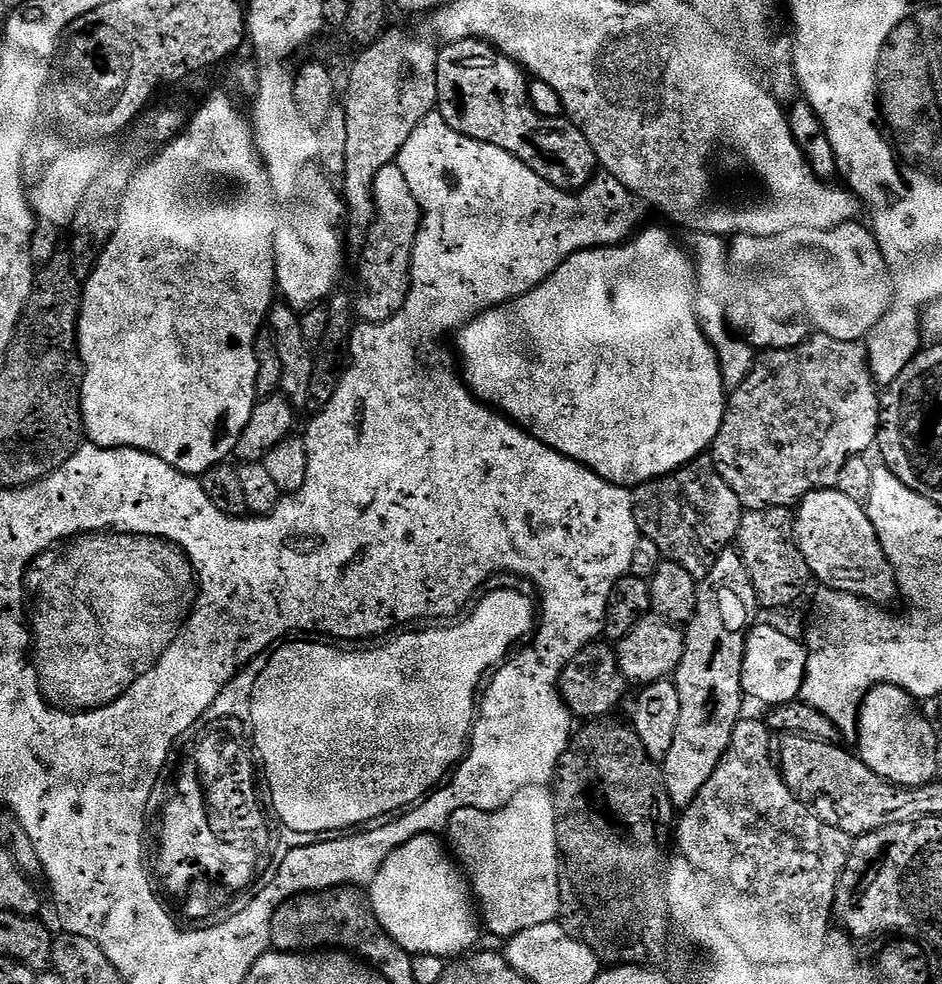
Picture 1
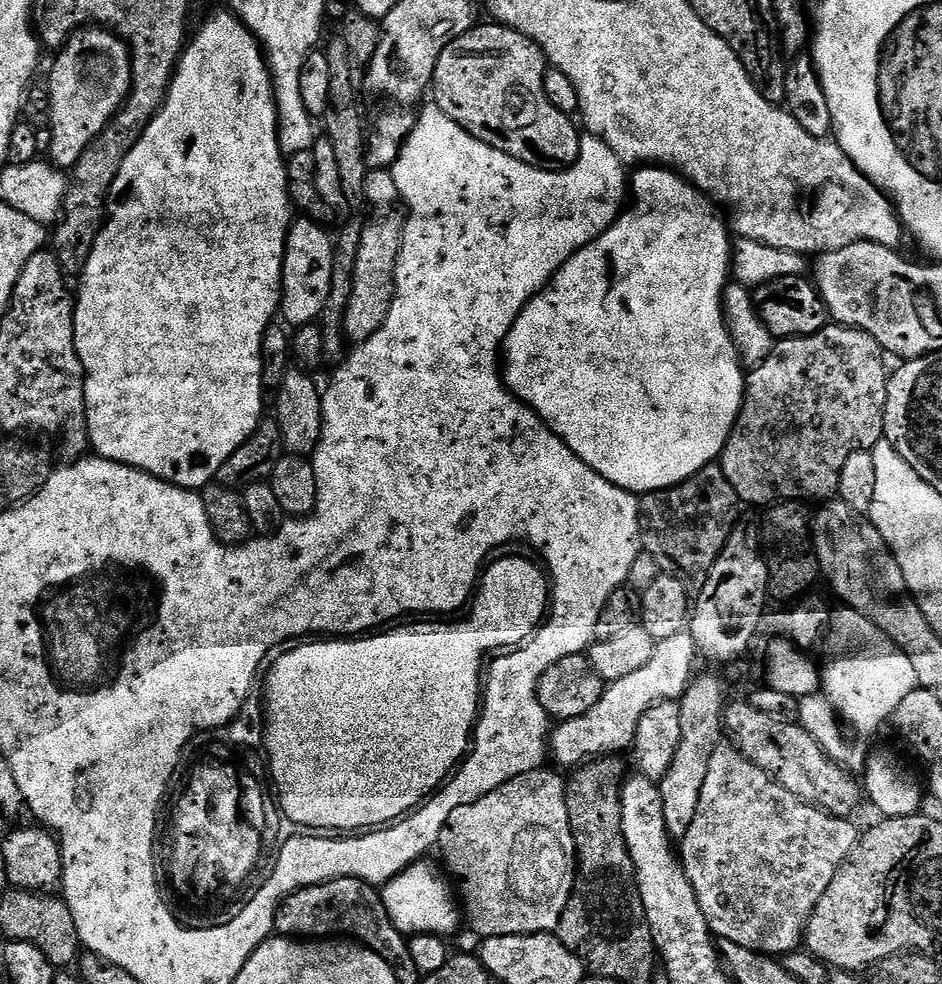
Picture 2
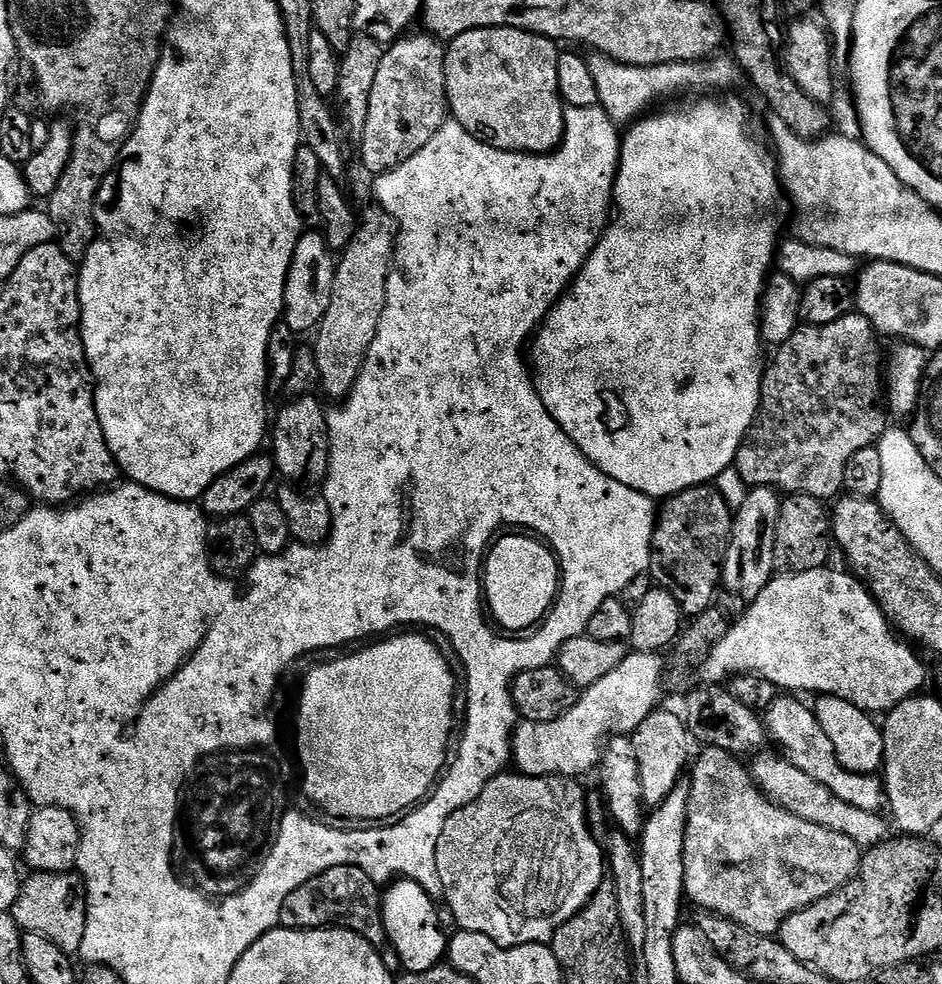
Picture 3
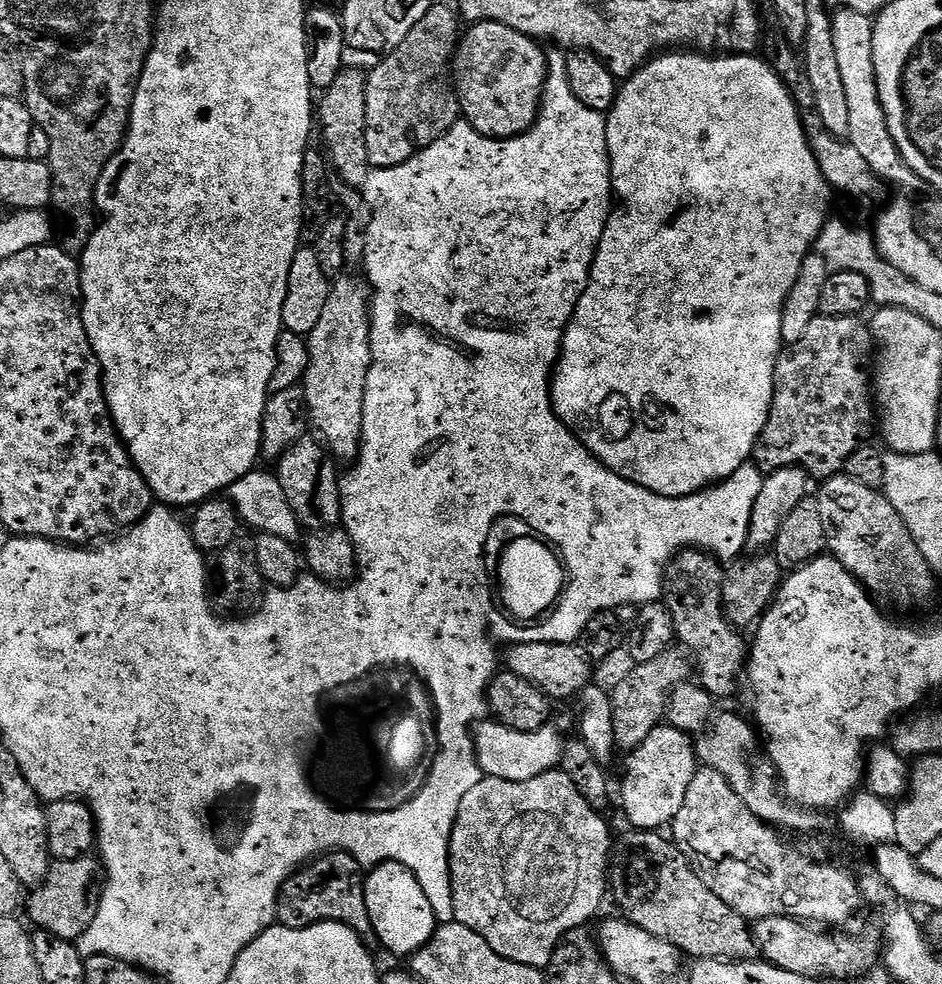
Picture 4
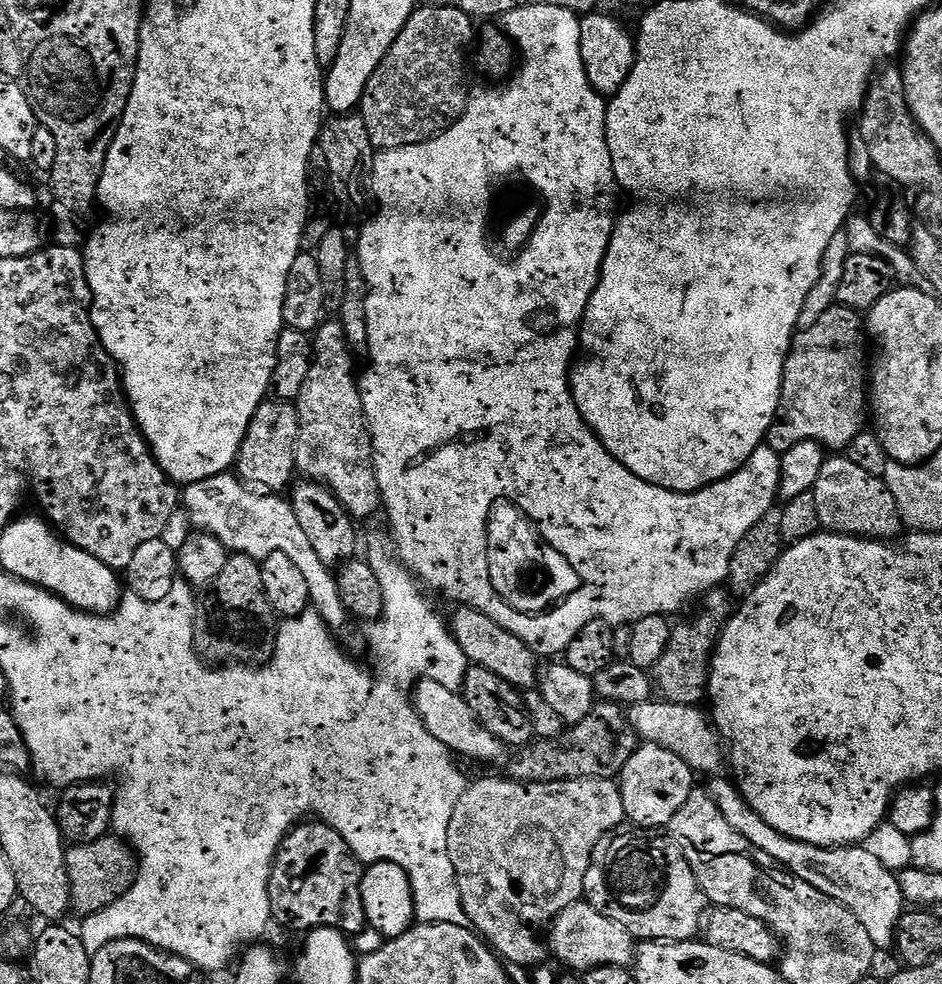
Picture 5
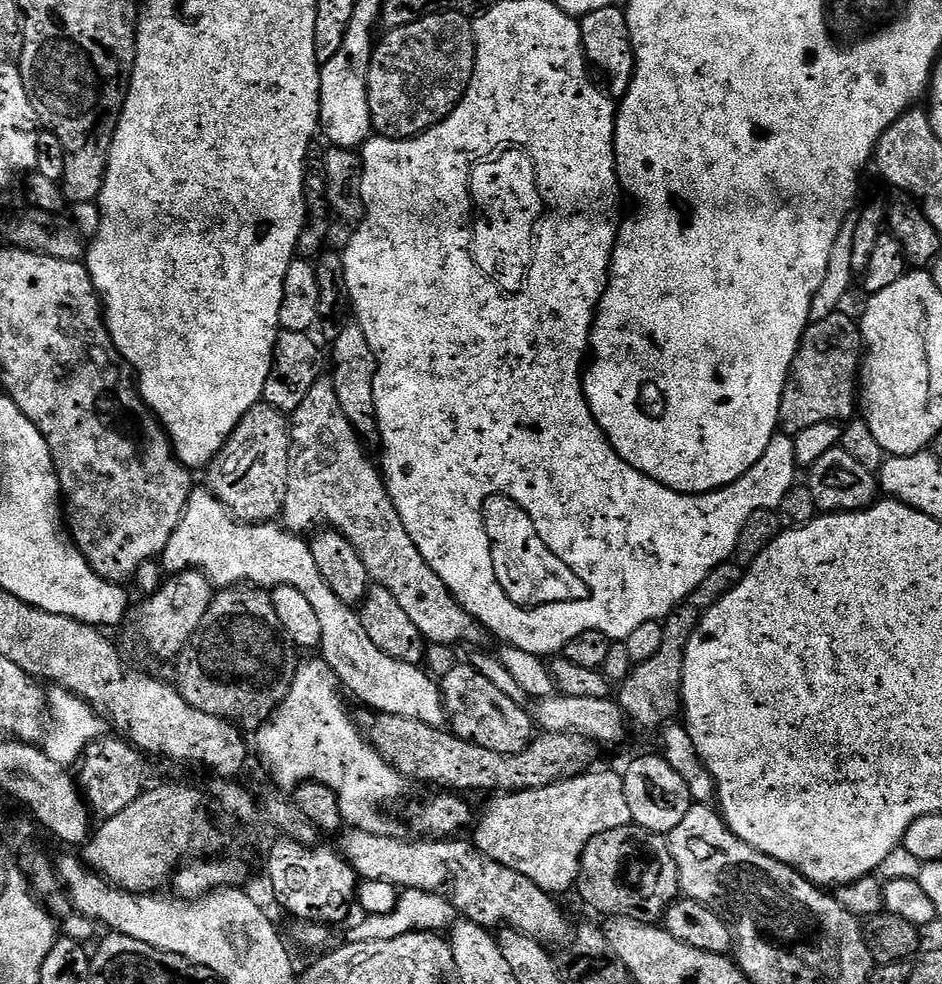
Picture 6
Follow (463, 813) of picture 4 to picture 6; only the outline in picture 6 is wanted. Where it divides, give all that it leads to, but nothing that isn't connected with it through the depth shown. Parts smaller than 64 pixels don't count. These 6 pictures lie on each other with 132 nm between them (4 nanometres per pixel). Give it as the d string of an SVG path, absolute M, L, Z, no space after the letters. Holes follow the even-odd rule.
M589 770L581 776L570 776L545 788L497 795L493 799L496 801L481 816L479 813L475 821L474 843L477 850L518 874L526 874L526 878L530 878L530 882L534 882L543 892L561 894L571 884L573 887L580 879L580 859L590 838L632 823L630 805L626 803L623 775L619 771L596 771Z

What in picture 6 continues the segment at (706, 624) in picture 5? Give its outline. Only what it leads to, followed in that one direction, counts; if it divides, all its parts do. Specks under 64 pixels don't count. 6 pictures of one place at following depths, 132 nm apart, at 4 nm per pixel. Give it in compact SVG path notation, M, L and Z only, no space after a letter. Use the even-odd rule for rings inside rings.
M735 562L720 564L694 590L689 594L687 600L675 608L670 615L662 622L664 633L662 634L662 647L658 654L646 662L635 665L628 677L623 680L618 695L618 703L624 709L624 715L630 721L631 727L636 728L657 728L663 729L669 722L675 721L682 712L682 670L686 658L686 646L694 634L694 630L702 622L702 618L710 609L718 603L722 597L744 577L745 569Z

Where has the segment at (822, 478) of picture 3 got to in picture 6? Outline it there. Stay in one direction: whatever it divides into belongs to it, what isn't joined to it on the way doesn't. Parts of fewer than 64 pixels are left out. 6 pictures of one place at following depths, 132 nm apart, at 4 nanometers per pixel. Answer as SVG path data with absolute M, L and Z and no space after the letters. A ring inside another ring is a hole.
M834 311L826 318L814 320L804 329L804 336L796 351L792 369L780 403L781 433L795 437L809 426L822 422L840 424L858 412L858 381L862 363L862 337L857 321Z

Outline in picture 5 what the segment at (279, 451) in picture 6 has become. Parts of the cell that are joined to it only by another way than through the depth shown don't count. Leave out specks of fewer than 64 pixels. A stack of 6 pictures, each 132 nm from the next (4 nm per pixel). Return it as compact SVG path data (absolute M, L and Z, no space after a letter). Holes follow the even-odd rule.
M275 398L265 399L264 403L258 406L246 430L246 438L242 442L240 452L236 455L235 475L249 486L259 486L264 490L284 490L280 489L284 487L287 489L293 483L292 476L294 477L296 472L299 429L300 419L296 413L295 403Z

